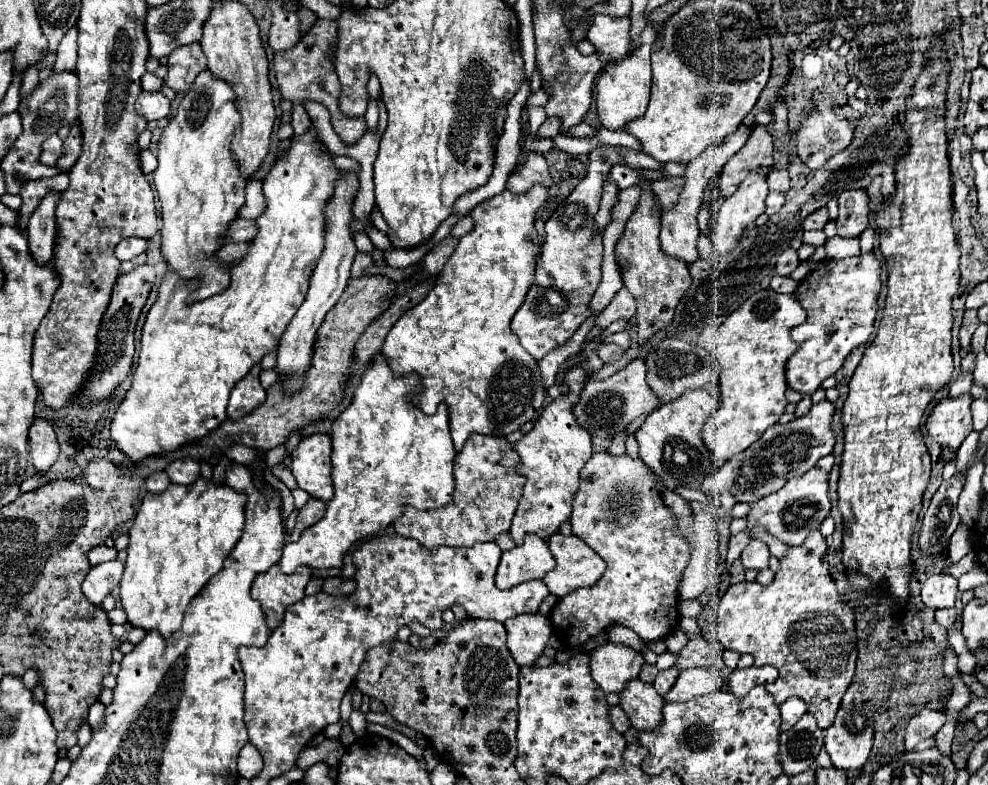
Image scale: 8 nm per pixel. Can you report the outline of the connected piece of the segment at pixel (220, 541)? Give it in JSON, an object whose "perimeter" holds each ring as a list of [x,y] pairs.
{"perimeter":[[[198,476],[196,482],[188,486],[170,484],[160,494],[148,492],[142,498],[140,510],[134,518],[134,524],[128,532],[128,558],[126,568],[120,580],[120,600],[122,608],[128,614],[128,622],[132,626],[140,626],[144,630],[156,628],[162,636],[170,636],[172,632],[180,630],[184,610],[188,602],[202,590],[202,586],[218,572],[222,570],[224,560],[234,550],[236,542],[242,536],[244,530],[244,506],[246,506],[246,494],[236,492],[228,484],[216,484],[214,480],[206,480],[204,476]]]}

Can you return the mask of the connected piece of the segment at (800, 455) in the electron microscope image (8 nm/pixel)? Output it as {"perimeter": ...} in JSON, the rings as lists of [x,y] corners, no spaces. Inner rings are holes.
{"perimeter":[[[822,400],[818,404],[812,404],[808,414],[800,418],[794,418],[788,424],[774,424],[770,430],[764,432],[760,440],[756,440],[750,446],[758,450],[750,452],[750,448],[746,448],[742,454],[732,456],[730,462],[724,462],[716,470],[716,474],[712,474],[710,478],[702,482],[700,490],[704,494],[730,492],[736,498],[736,502],[752,504],[772,494],[774,490],[782,488],[786,480],[806,474],[810,468],[814,468],[814,464],[822,456],[828,456],[832,452],[832,446],[834,446],[834,434],[832,434],[832,424],[830,424],[832,412],[834,412],[834,404],[828,400]]]}

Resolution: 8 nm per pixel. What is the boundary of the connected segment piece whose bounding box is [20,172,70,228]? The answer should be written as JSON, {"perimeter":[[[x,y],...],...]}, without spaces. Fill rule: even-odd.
{"perimeter":[[[62,172],[54,178],[38,178],[38,180],[24,180],[24,184],[20,186],[20,196],[24,200],[20,214],[22,214],[22,228],[26,228],[30,214],[36,210],[40,198],[44,198],[44,194],[48,194],[50,190],[66,190],[68,188],[68,174]]]}

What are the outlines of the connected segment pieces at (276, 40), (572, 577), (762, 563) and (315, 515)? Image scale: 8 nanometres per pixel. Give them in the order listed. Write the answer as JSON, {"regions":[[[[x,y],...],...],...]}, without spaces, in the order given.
{"regions":[[[[270,2],[272,10],[274,10],[274,20],[272,20],[272,28],[268,34],[268,42],[270,46],[278,52],[278,50],[288,50],[292,46],[296,46],[302,38],[302,28],[300,28],[300,18],[296,12],[288,12],[280,6],[276,6],[276,2]]],[[[552,534],[548,546],[554,554],[556,568],[544,576],[544,582],[558,598],[576,588],[594,586],[606,572],[606,562],[574,534]]],[[[752,540],[752,542],[744,548],[740,560],[742,560],[742,566],[744,566],[744,568],[754,570],[754,572],[762,572],[762,570],[768,568],[770,550],[768,550],[768,546],[766,546],[762,540]]],[[[310,500],[304,508],[300,508],[300,514],[298,514],[298,520],[296,520],[296,526],[290,534],[290,540],[298,540],[302,530],[306,530],[308,526],[312,526],[314,522],[318,522],[326,512],[326,502],[324,500]]]]}

